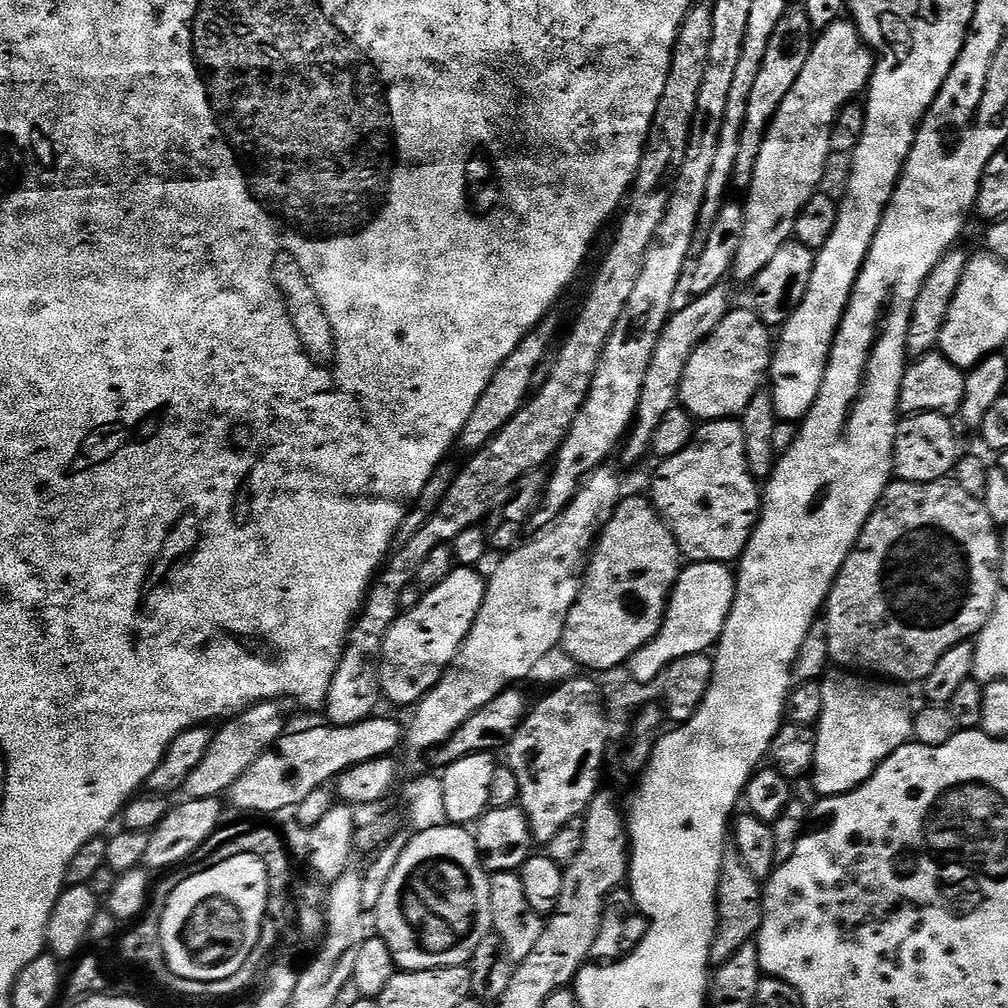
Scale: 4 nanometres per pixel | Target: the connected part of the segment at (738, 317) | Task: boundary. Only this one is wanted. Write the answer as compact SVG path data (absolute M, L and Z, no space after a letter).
M729 311L728 317L696 347L686 366L680 383L679 403L697 421L711 422L739 417L746 410L746 406L750 406L750 398L754 398L765 387L772 362L774 340L773 337L768 337L770 329L761 322L755 311L747 311Z

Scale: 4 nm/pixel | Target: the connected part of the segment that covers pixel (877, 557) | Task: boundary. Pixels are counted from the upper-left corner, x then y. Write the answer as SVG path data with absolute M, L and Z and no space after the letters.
M896 478L888 485L884 497L876 503L876 508L870 514L866 526L860 531L860 537L855 548L846 558L842 570L836 575L832 589L828 591L828 602L822 609L822 623L826 626L826 638L830 642L830 661L837 669L851 670L856 674L871 674L888 682L899 682L909 686L922 682L938 666L938 658L946 654L954 646L971 641L980 635L980 631L990 622L994 606L998 602L1002 585L1000 582L1000 550L1002 541L998 526L990 518L983 500L971 497L970 494L956 484L952 478L935 480L934 482L906 482Z

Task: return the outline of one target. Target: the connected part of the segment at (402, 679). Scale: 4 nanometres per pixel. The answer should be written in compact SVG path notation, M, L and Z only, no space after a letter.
M457 566L442 582L442 586L434 586L434 590L423 593L418 606L409 612L401 612L394 626L386 634L384 649L380 655L380 691L385 701L392 704L409 704L415 706L424 699L424 695L439 682L445 670L452 665L452 659L458 654L466 634L474 626L474 618L484 601L485 577L479 576L472 566Z

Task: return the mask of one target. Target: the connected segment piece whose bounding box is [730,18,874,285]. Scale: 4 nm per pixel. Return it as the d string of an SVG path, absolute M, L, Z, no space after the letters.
M847 19L837 20L815 37L810 58L806 58L806 67L802 74L798 74L798 82L794 82L790 94L782 98L782 106L778 106L776 117L768 127L768 133L762 142L762 154L758 154L758 166L754 166L752 181L746 189L748 200L743 201L746 226L742 229L742 242L738 245L738 254L734 257L734 266L730 273L733 281L736 279L738 283L747 285L769 264L770 258L774 258L778 246L793 239L792 231L798 222L798 214L802 206L806 206L806 202L810 202L812 195L818 191L826 158L833 151L830 134L836 115L840 113L840 109L853 103L859 92L861 95L867 89L873 67L872 49L860 37L855 24Z

